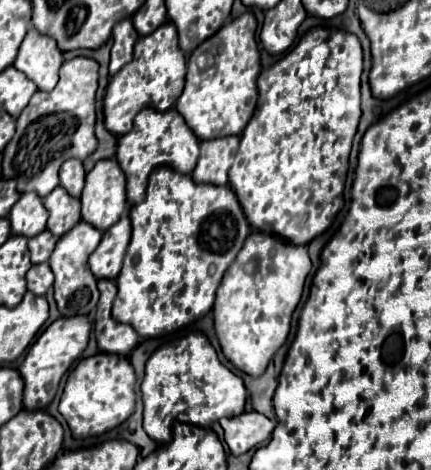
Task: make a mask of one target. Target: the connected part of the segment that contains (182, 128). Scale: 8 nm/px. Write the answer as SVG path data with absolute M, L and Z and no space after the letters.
M145 108L135 116L133 130L119 138L119 148L115 158L127 178L127 200L129 204L137 204L146 196L149 172L155 166L167 166L181 174L193 172L199 158L199 138L189 130L189 126L181 118L181 114L177 114L175 108L167 112Z

